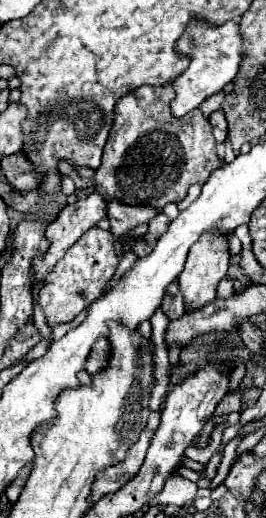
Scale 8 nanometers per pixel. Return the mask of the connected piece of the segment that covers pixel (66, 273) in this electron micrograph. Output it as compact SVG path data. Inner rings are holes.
M98 227L88 229L56 263L56 267L46 277L44 285L40 287L40 305L46 313L48 325L54 327L58 323L72 321L92 299L100 297L102 289L112 279L118 267L118 255L114 251L114 241L110 231L102 231Z

